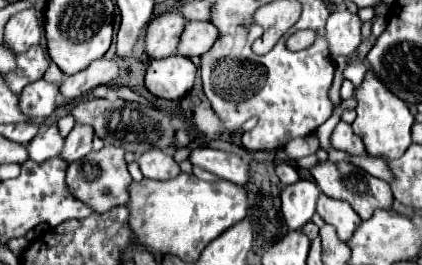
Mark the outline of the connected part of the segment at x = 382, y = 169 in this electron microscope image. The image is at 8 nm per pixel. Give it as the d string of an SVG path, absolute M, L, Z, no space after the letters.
M359 155L359 157L353 157L351 159L357 167L365 169L367 173L371 173L373 177L379 177L383 181L387 181L389 185L393 183L393 171L387 163L383 163L383 159L377 159L377 157L365 157L365 155Z

